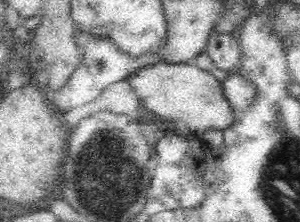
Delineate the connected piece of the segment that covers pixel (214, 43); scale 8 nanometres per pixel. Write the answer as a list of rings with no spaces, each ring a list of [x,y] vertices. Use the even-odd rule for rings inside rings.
[[[213,31],[209,35],[207,54],[216,68],[236,72],[241,66],[242,45],[237,31],[221,33]]]

